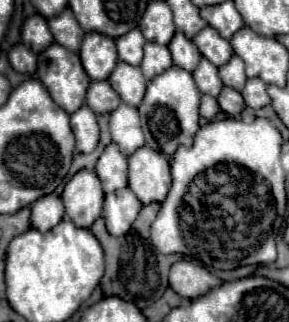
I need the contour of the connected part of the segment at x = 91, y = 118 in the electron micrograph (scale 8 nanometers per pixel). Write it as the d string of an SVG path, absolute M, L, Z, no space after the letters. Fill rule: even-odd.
M83 104L77 112L71 114L71 130L75 134L75 150L77 152L93 152L99 142L99 124L95 112Z

